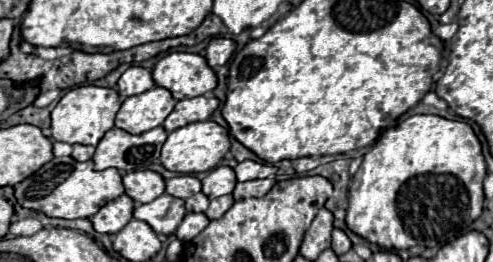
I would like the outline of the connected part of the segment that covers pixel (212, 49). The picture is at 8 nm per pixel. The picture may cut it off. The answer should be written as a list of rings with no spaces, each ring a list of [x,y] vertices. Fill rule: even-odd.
[[[213,38],[207,46],[205,58],[207,58],[207,64],[215,68],[215,66],[223,66],[233,52],[235,52],[235,42],[231,38]]]

